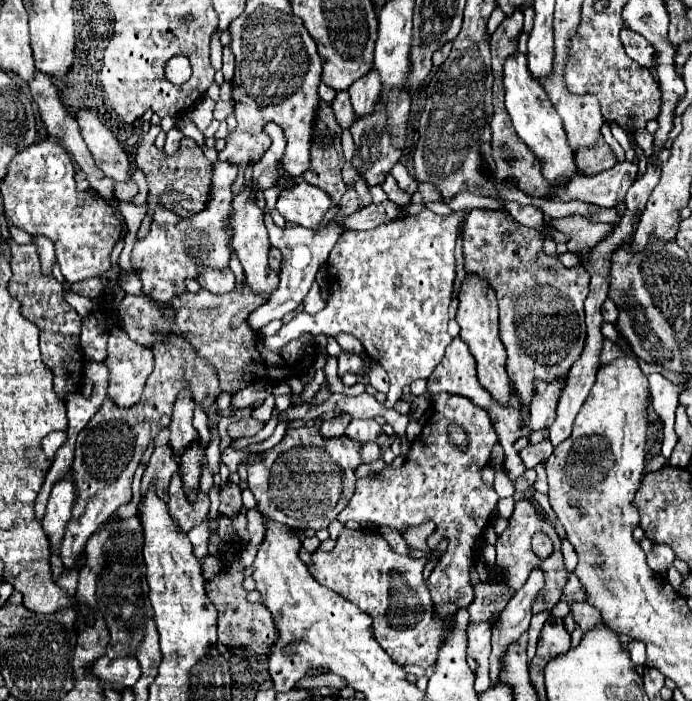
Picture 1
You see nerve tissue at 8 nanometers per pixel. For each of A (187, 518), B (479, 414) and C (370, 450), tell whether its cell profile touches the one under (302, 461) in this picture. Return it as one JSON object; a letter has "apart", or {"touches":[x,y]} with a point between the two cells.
{"A":"apart","B":{"touches":[348,499]},"C":{"touches":[358,452]}}

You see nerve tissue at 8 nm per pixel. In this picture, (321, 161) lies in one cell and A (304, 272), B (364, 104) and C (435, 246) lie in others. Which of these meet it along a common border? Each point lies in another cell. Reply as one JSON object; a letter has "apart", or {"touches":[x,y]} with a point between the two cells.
{"A":{"touches":[342,194]},"B":"apart","C":"apart"}

